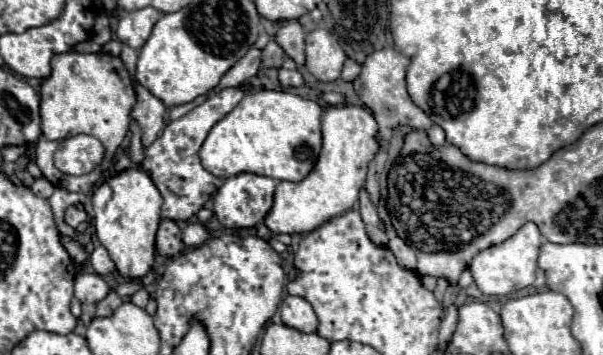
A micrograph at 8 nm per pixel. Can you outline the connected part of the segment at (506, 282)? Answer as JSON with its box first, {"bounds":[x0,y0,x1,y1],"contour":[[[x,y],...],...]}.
{"bounds":[469,223,541,295],"contour":[[[525,223],[513,237],[507,241],[493,245],[481,253],[477,253],[469,265],[469,271],[475,279],[475,285],[485,295],[511,295],[519,289],[529,287],[535,281],[537,271],[537,255],[541,247],[541,233],[537,225]]]}

